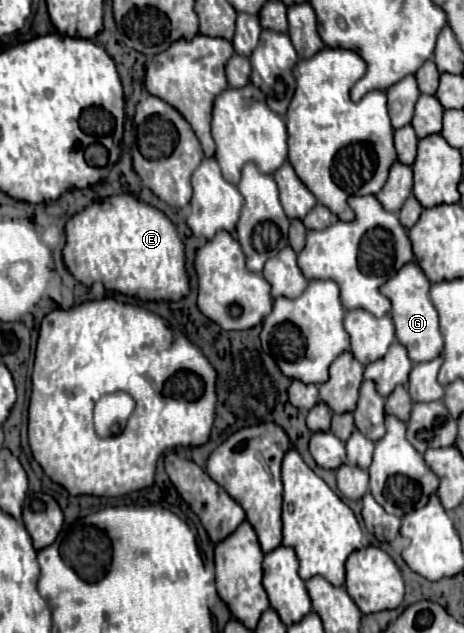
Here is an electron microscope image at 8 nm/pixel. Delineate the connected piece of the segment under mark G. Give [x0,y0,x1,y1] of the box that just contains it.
[380,262,444,362]

